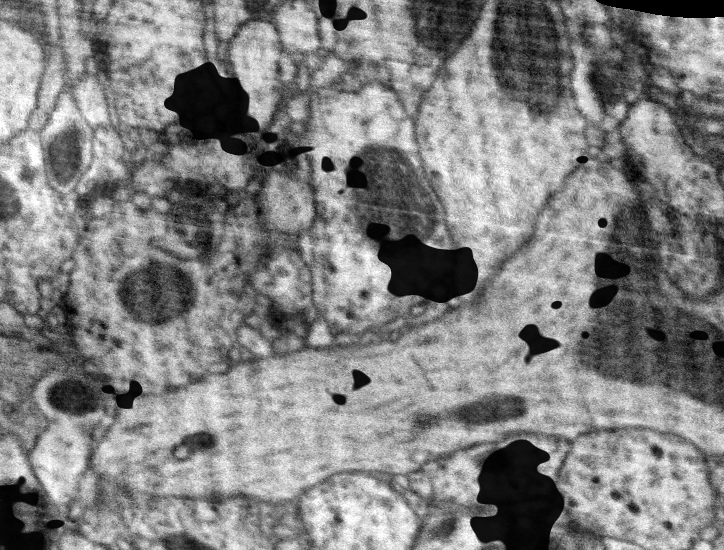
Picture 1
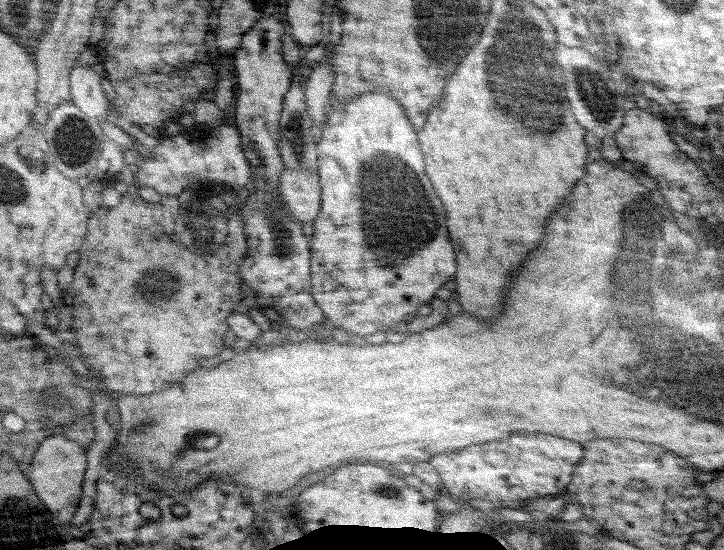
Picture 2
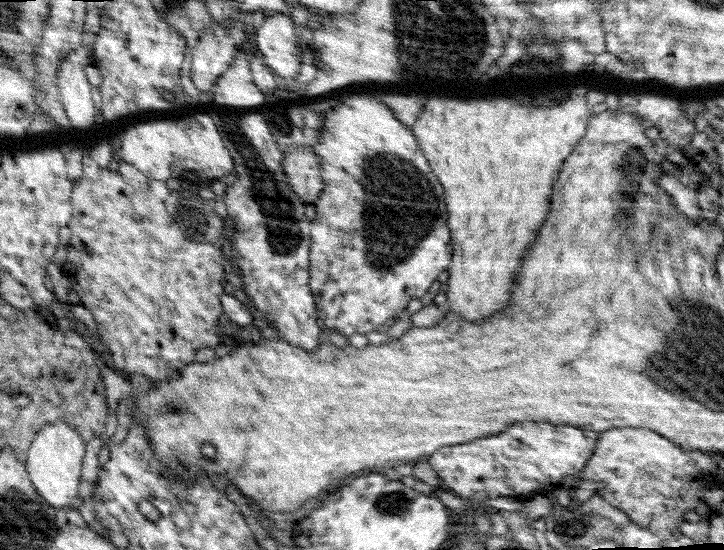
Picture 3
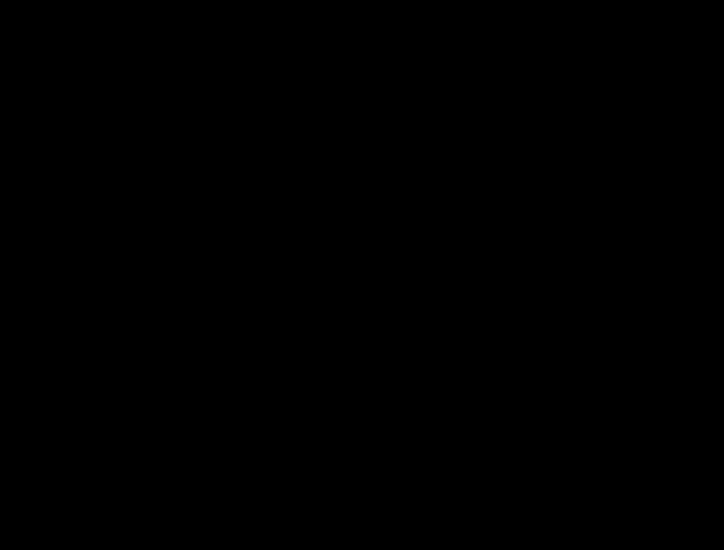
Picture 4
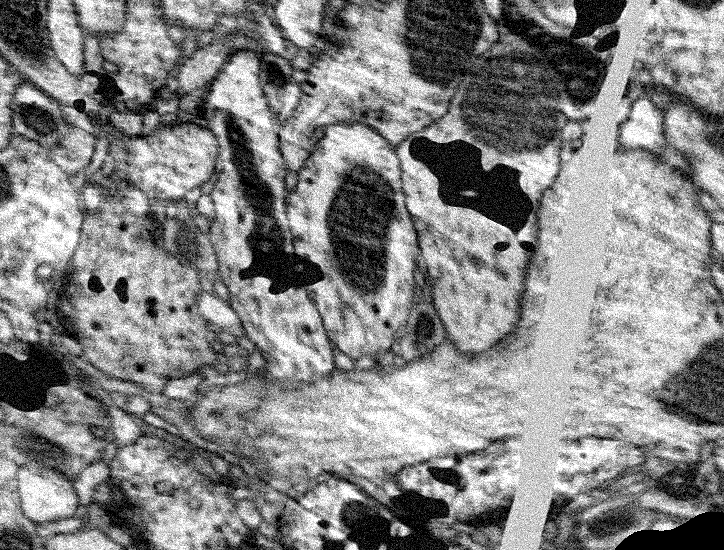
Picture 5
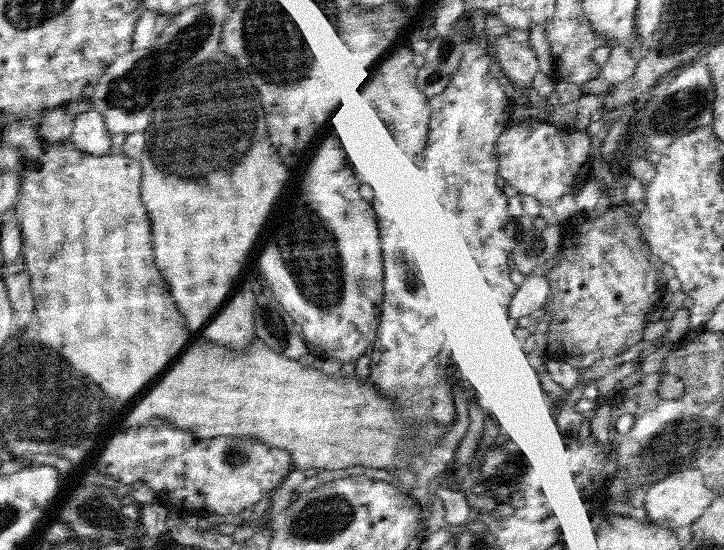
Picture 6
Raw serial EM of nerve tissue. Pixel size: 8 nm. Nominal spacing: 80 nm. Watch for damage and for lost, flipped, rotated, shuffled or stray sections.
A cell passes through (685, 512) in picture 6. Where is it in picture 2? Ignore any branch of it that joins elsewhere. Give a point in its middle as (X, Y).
(57, 474)

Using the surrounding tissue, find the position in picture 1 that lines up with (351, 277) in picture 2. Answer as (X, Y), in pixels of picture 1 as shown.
(349, 280)

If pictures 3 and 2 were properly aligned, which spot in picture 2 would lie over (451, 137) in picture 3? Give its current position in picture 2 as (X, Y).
(453, 157)

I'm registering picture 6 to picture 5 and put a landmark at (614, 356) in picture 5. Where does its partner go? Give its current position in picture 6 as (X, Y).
(146, 355)

